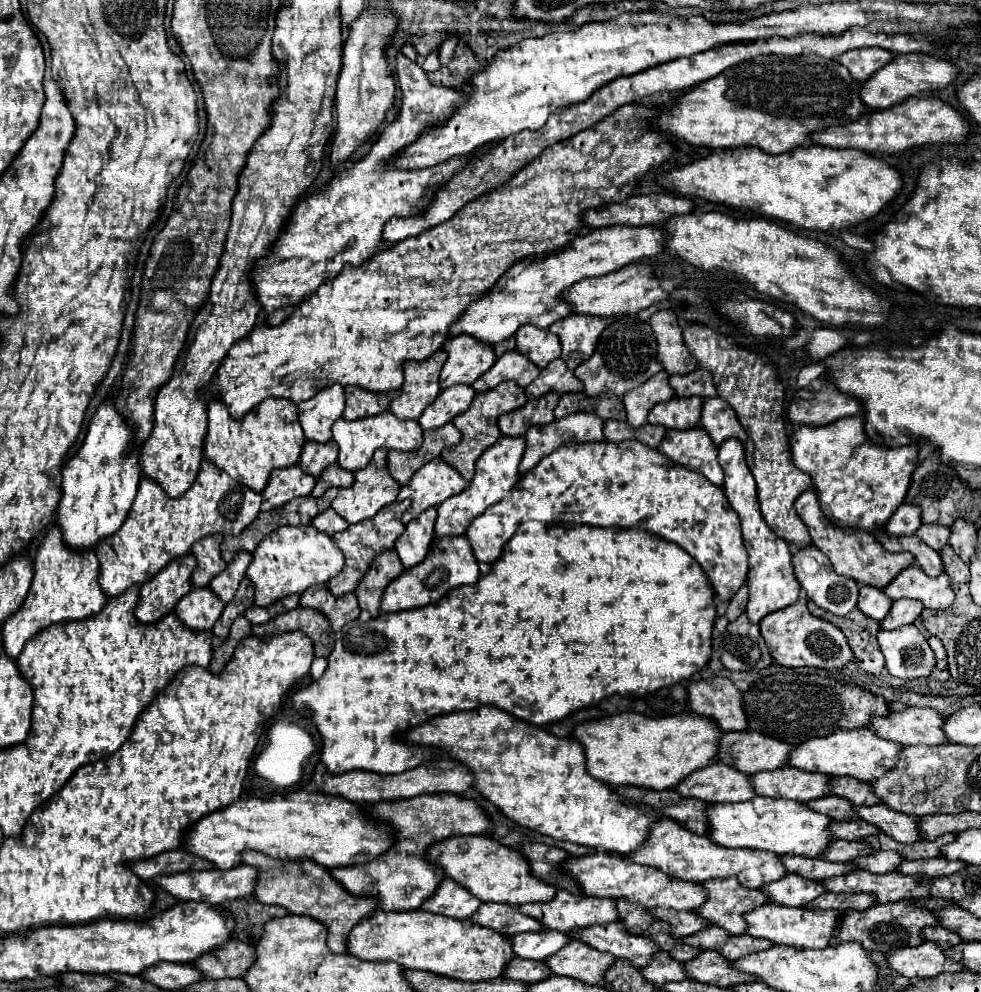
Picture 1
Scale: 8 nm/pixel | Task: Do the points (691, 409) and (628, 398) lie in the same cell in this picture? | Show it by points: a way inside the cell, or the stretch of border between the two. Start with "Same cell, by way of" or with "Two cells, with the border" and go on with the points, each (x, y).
Two cells, with the border (647, 422), (649, 411), (655, 405), (657, 405), (657, 403), (668, 401), (669, 399), (672, 399), (675, 395)

